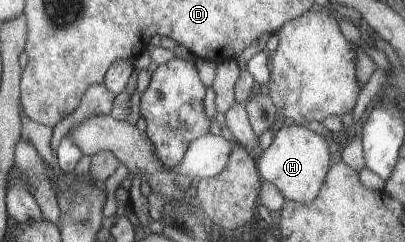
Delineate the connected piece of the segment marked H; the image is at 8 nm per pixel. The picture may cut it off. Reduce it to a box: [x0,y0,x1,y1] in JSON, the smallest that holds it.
[256,123,329,204]

